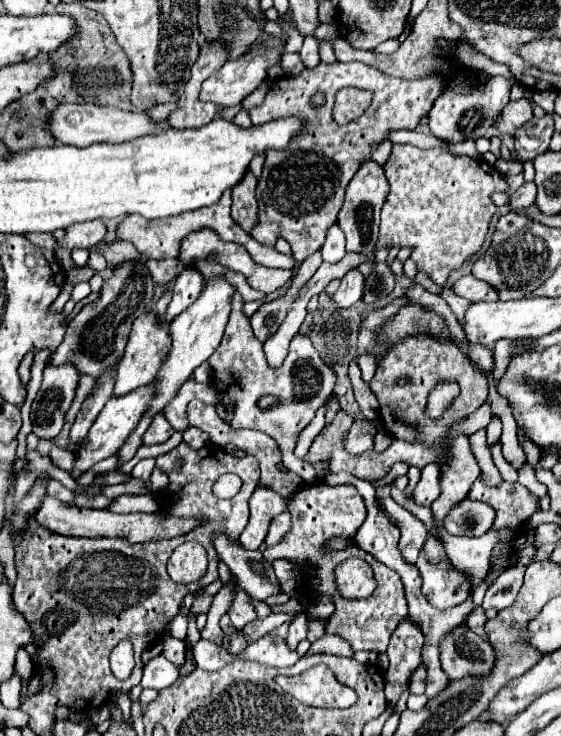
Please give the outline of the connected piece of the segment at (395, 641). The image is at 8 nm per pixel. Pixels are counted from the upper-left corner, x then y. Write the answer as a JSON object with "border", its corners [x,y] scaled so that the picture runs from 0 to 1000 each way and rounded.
{"border":[[[729,841],[715,844],[690,882],[693,909],[686,917],[686,950],[693,958],[704,958],[711,952],[711,944],[729,933],[722,925],[729,925],[729,914],[736,914],[736,909],[743,909],[750,901],[750,876],[750,855],[743,855],[743,849]]]}

